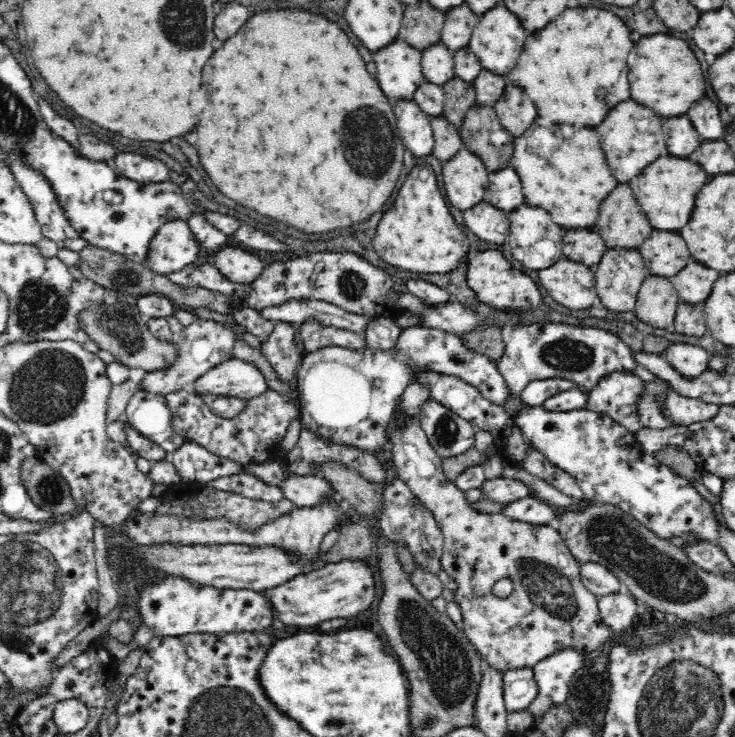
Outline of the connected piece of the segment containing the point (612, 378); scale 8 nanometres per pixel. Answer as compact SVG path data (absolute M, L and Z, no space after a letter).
M612 372L601 378L596 386L586 390L584 408L608 415L612 420L635 433L641 428L636 413L624 415L619 410L622 406L634 405L638 396L642 394L642 382L642 379L632 372Z

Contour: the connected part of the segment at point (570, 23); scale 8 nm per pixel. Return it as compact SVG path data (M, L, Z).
M568 8L546 28L528 36L524 54L507 78L526 90L544 122L552 122L552 131L574 138L578 132L594 130L599 142L596 126L618 102L630 98L626 60L632 46L630 30L616 14L598 8Z

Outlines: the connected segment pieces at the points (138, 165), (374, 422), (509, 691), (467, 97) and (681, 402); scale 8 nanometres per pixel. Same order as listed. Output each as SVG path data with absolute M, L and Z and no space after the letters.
M120 152L114 156L114 164L118 166L117 172L136 182L158 183L169 180L166 164L150 156Z
M408 326L408 328L400 328L400 336L394 342L394 348L390 350L378 350L369 346L358 348L358 350L345 346L324 346L324 348L306 352L306 355L301 357L292 382L300 409L301 426L317 432L324 441L350 445L360 448L360 451L384 451L387 448L386 435L384 435L386 426L392 418L396 404L407 386L426 373L458 377L476 387L484 398L497 405L504 404L504 400L509 396L508 385L496 368L495 361L468 348L459 335L426 326Z
M522 666L503 672L503 689L508 711L528 709L539 691L533 667Z
M454 77L441 86L444 89L445 102L443 116L452 124L460 126L466 110L478 104L475 98L472 81Z
M668 388L663 411L678 425L690 426L694 422L714 418L718 414L719 406L704 402L702 399L680 396L672 391L672 388Z

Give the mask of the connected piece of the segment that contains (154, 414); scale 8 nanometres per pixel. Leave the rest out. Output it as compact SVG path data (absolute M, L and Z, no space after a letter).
M136 391L126 407L124 418L134 430L150 439L151 442L158 444L169 455L185 442L185 438L172 431L172 413L166 406L165 397L162 395Z

